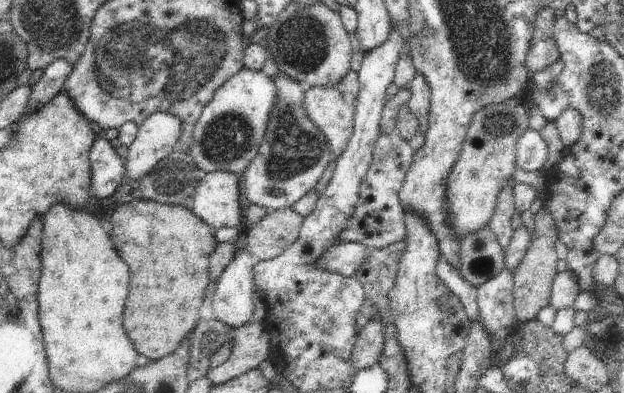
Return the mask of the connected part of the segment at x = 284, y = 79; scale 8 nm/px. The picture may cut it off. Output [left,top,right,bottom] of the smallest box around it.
[242,70,331,211]

